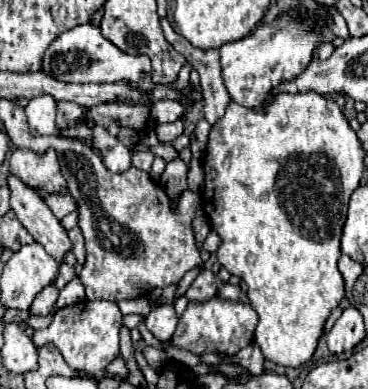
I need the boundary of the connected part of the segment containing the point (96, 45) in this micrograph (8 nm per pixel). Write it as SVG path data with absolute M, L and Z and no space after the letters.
M83 23L83 25L77 25L69 31L61 33L61 37L57 37L57 41L53 41L53 45L49 45L49 49L45 53L43 71L49 73L51 77L57 77L59 81L67 81L67 83L119 83L119 81L125 81L143 93L151 93L155 89L155 83L151 79L149 57L123 53L109 39L105 39L101 29L93 23Z

